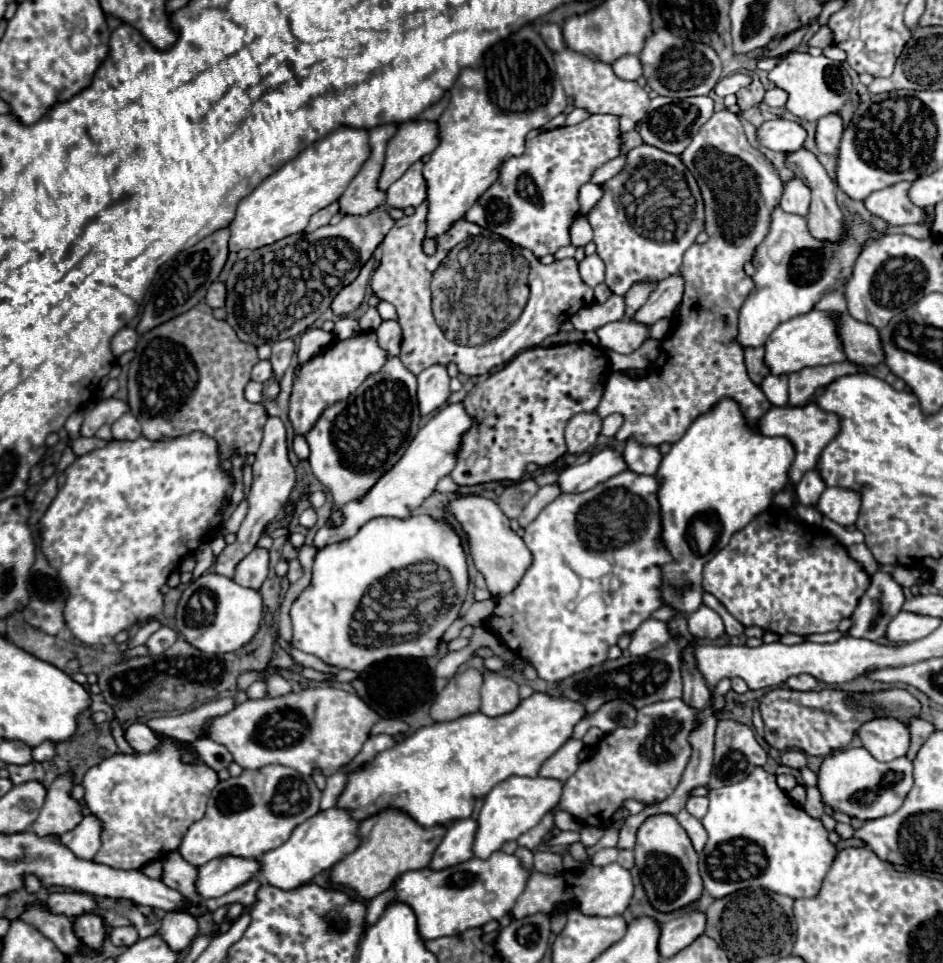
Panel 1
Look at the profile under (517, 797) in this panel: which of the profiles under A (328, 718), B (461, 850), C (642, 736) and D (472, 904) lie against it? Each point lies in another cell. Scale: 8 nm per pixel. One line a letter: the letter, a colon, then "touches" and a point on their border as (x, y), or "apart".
A: apart
B: touches (475, 835)
C: touches (560, 795)
D: touches (488, 856)

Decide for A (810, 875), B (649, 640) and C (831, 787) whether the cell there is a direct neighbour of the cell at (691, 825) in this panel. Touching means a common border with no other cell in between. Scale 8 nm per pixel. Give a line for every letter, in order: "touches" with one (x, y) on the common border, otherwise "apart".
A: touches (707, 835)
B: apart
C: apart

